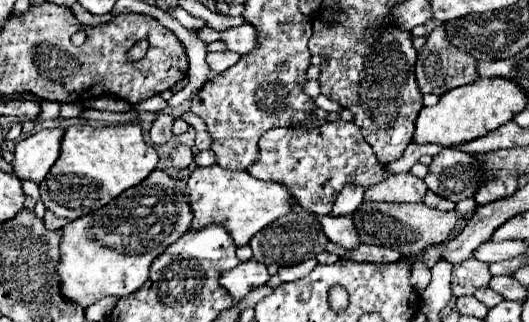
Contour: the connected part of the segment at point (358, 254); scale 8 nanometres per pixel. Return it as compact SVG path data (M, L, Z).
M358 245L356 249L350 249L346 253L346 259L354 261L374 261L374 263L392 263L398 261L402 255L398 251L392 251L388 247L376 247L376 245Z

